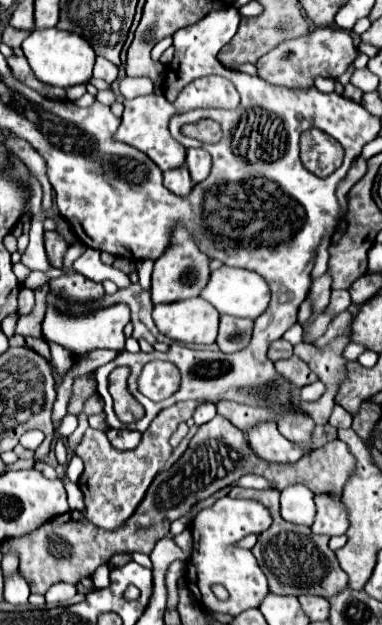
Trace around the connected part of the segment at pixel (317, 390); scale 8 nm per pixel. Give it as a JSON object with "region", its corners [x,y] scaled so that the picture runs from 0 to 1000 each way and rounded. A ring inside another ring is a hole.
{"region":[[[830,608],[830,611],[809,614],[809,618],[793,618],[793,621],[783,624],[783,634],[788,634],[788,640],[798,640],[798,643],[825,643],[825,640],[835,640],[835,637],[846,634],[846,624],[851,624],[851,618],[840,614],[840,608]]]}

